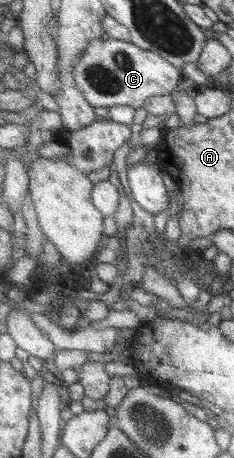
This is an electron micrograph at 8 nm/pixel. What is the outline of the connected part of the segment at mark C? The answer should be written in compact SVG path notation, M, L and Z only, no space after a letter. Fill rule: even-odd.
M100 38L94 39L91 46L84 50L83 57L75 63L74 69L76 87L87 96L87 100L96 107L107 108L126 105L140 109L140 107L145 107L148 100L160 95L168 95L178 89L178 85L183 82L185 77L182 68L176 67L176 64L164 59L159 52L148 51L134 43L112 38L107 41Z

